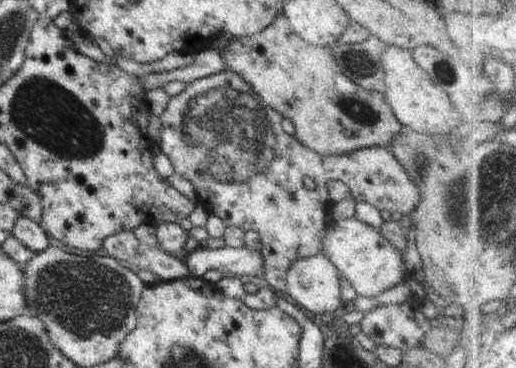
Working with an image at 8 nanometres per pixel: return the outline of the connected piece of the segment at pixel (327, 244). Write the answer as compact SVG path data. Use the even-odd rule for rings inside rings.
M355 217L330 223L323 236L322 245L322 254L350 281L359 296L374 298L405 280L404 259L398 249L378 230Z

